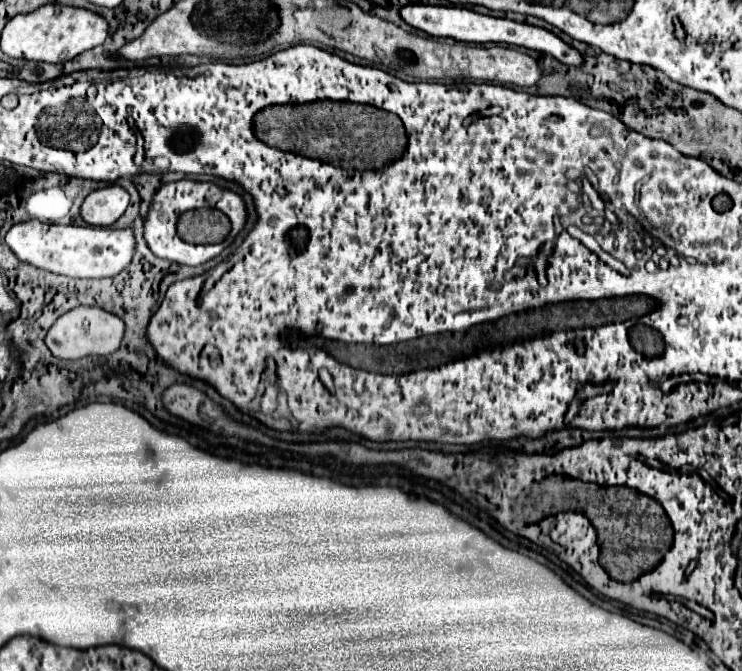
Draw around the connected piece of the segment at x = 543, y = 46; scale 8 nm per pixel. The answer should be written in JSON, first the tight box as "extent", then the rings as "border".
{"extent":[399,4,583,66],"border":[[[405,4],[399,8],[399,16],[413,28],[435,36],[435,38],[453,38],[459,42],[471,42],[471,44],[487,44],[487,42],[505,42],[505,44],[513,44],[513,46],[523,46],[529,50],[537,50],[537,52],[545,52],[555,56],[559,62],[563,64],[571,64],[571,66],[579,66],[583,62],[581,54],[565,44],[561,38],[557,38],[555,34],[551,34],[545,28],[537,28],[537,26],[529,26],[529,24],[521,24],[521,22],[513,22],[513,20],[505,20],[505,18],[493,18],[493,16],[483,16],[477,14],[473,10],[461,8],[461,6],[429,6],[429,4]]]}

